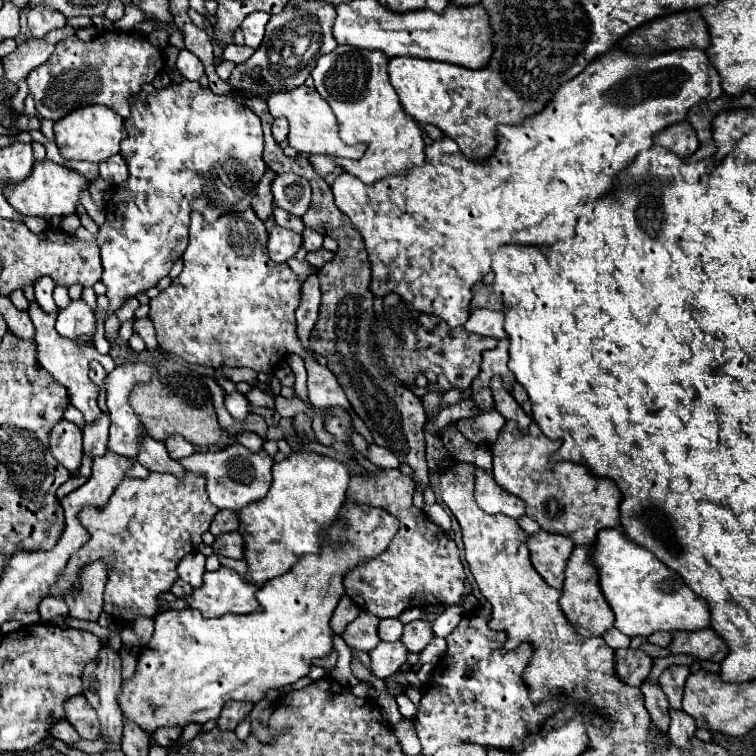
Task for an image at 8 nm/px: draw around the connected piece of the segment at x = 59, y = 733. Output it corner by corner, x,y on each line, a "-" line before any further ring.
65,719
63,721
59,721
59,725
55,725
55,729
51,729
51,737
55,737
55,739
61,739
61,741
65,741
65,743
77,743
81,737
79,737
79,733
73,729
73,725
71,723
67,723

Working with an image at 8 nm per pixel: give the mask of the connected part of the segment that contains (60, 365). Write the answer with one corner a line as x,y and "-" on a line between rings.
35,303
29,305
29,315
31,315
31,321
35,325
35,341
37,341
37,359
39,359
39,365
59,383
67,389
67,395
69,395
69,401
71,405
75,405
83,417
85,417
85,423
93,423
95,419
99,419
103,415
103,411
99,409
97,405
97,393
99,393
99,387
89,379
89,361
97,360
105,367
106,373
110,373
115,368
114,360
110,355
102,355
95,351
93,345
87,345
85,349
75,349
75,343
71,339
63,339
59,337
59,333
55,331
55,319
57,319
57,313
43,313
39,311
39,307

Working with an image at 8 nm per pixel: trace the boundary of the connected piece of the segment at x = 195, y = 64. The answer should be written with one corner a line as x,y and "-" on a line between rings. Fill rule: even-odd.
183,49
183,51
179,53
179,57
177,57
177,69
179,69
181,75
183,75
185,79
189,79
189,81
199,81
199,79
205,75
199,57
193,55
193,53
187,51
187,49

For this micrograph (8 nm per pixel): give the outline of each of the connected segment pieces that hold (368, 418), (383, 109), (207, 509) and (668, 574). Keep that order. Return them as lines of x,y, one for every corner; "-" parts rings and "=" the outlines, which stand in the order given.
251,97
245,101
245,105
255,111
263,123
265,133
265,153
263,159
269,169
275,173
291,171
295,175
303,175
313,189
313,201
309,205
309,211
301,217
305,227
319,231
321,235
327,235
339,243
339,249
331,263
323,265
319,269
319,283
321,283
321,307
319,307
319,319
311,331
309,345
315,353
323,355
327,359
327,367
335,373
339,379
339,385
343,387
351,407
355,413
363,419
363,423
369,427
373,441
381,447
387,447
393,451
401,463
411,467
411,479
415,487
425,491
429,487
429,467
425,461
425,437
423,437
423,425
427,421
423,403
417,395
413,395
407,387
399,385
395,377
383,369
383,363
379,361
375,349
373,349
373,337
371,337
371,323
373,323
373,293
369,289
371,285
371,267
367,261
367,251
363,247
361,235
355,231
351,221
341,215
341,211
333,203
331,187
325,183
323,177
319,177
313,169
313,165
307,161
307,157
287,157
279,143
271,135
273,117
267,109
267,103
263,97
=
339,45
333,53
319,57
315,69
311,71
315,89
337,115
341,139
345,143
367,143
367,151
361,159
335,159
339,167
365,183
375,183
387,175
405,173
407,169
419,167
425,161
425,131
419,123
415,123
415,119
407,117
405,109
401,107
399,95
389,83
387,63
389,57
381,51
363,51
357,47
=
151,472
147,479
127,479
115,489
115,493
109,499
109,505
103,509
83,509
79,513
79,519
83,525
87,525
87,531
91,533
91,539
87,541
85,549
79,549
79,553
71,555
71,561
67,563
63,581
55,585
57,597
63,597
67,591
77,587
77,573
85,563
91,563
95,559
109,561
109,581
105,587
105,603
103,611
111,613
113,619
121,623
131,623
137,617
155,617
157,615
157,597
161,593
171,591
173,583
177,581
177,565
179,561
193,553
201,545
201,537
205,531
209,531
209,525
219,509
211,505
205,481
201,477
195,477
187,473
187,481
167,473
=
621,529
599,531
591,561
599,567
599,583
609,607
615,611
615,627
621,633
649,637
657,631
699,631
711,625
707,601
691,591
677,571
663,565
649,549
631,541

